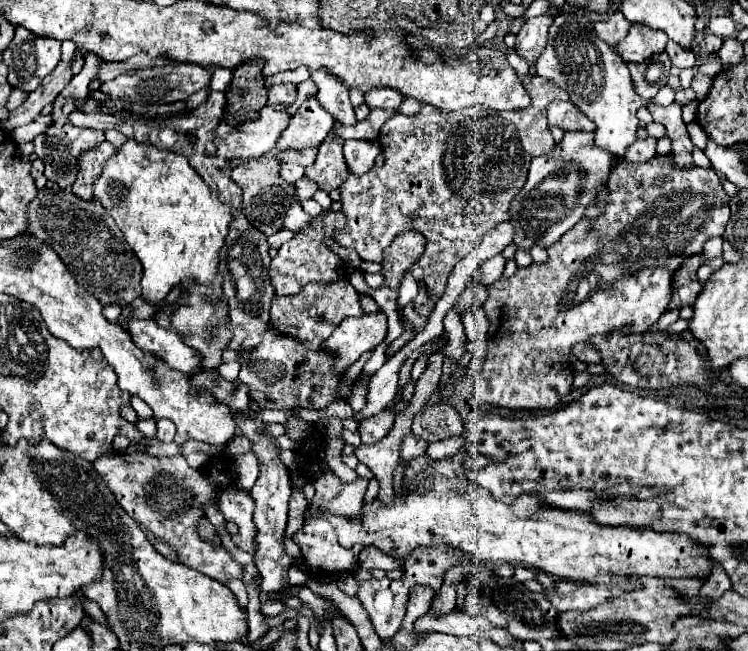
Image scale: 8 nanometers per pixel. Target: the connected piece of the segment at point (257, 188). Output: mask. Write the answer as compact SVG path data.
M256 159L246 165L238 165L232 171L232 181L242 189L242 215L264 235L274 235L284 227L284 215L294 199L294 187L278 177L278 159Z

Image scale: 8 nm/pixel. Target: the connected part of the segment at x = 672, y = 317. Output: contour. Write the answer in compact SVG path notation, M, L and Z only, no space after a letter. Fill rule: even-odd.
M679 309L666 310L657 322L658 330L664 330L679 319Z

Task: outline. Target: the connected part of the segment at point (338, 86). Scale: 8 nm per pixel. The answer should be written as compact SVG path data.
M314 71L312 81L318 85L318 93L316 93L318 103L322 103L322 107L326 111L330 111L334 121L342 123L344 127L354 125L356 115L354 115L354 109L348 99L346 85L326 71Z

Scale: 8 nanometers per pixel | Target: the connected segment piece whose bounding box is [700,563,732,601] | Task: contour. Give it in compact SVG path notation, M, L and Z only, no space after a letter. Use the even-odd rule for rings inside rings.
M716 563L716 565L714 565L714 573L712 573L710 579L706 579L704 585L700 587L700 599L714 601L714 599L722 597L730 587L732 587L730 577L726 575L724 567L720 567L720 565Z

